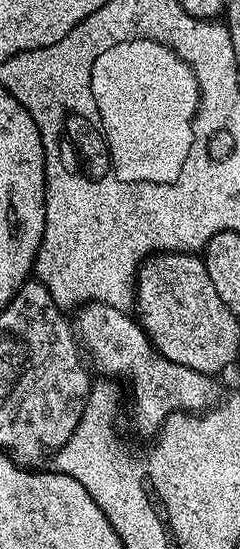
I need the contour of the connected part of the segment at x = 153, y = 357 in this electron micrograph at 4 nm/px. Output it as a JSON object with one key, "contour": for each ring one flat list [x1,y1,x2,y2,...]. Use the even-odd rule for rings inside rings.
{"contour":[[85,303,79,308,80,335,92,354,92,359,100,363,105,376,129,375,132,378,132,403,136,412,132,419,140,435,155,436,160,426,170,415,177,413,203,413,219,404,222,390,211,375,203,375,189,367,171,363,156,352,148,342,144,328,131,314,119,311,105,303]]}

